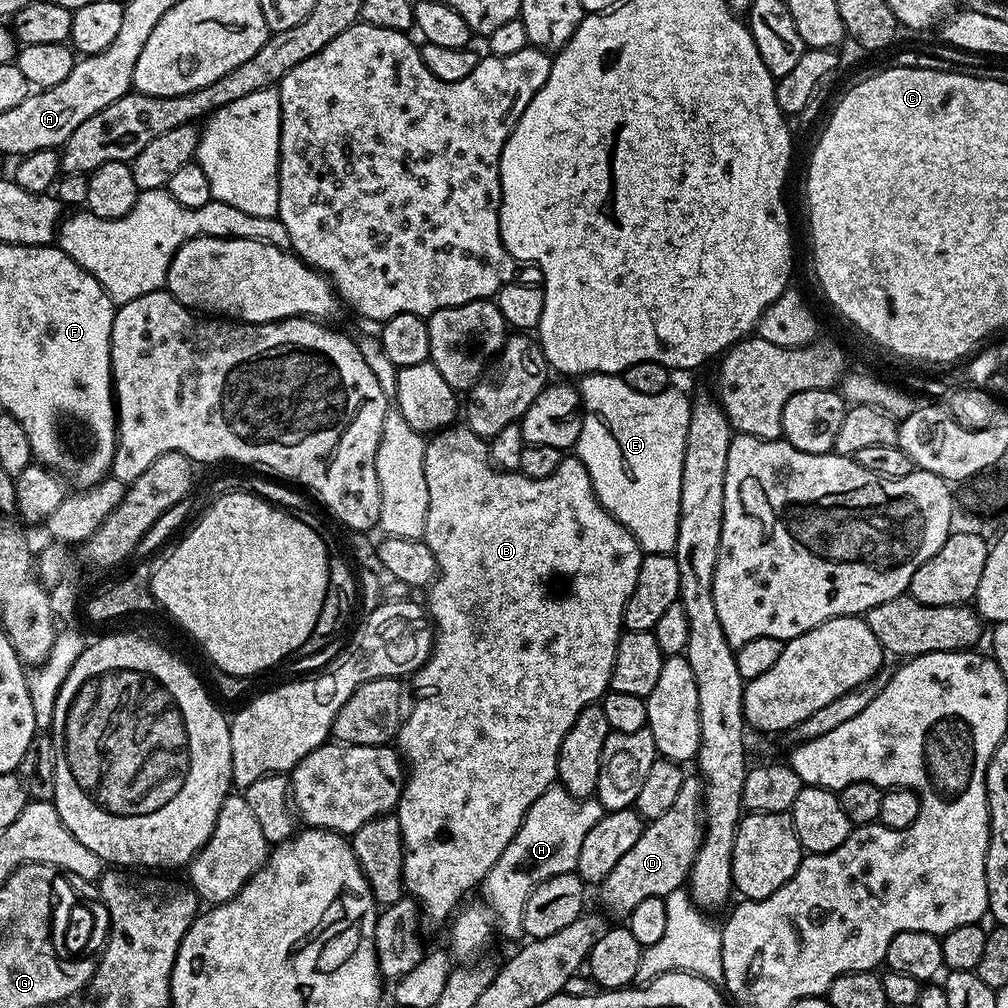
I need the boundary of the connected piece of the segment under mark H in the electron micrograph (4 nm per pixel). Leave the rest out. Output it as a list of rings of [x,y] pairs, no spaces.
[[[553,786],[547,788],[530,810],[526,810],[526,818],[522,818],[522,826],[518,826],[518,834],[508,840],[506,850],[502,850],[502,858],[494,862],[494,866],[484,876],[482,893],[484,892],[483,903],[489,912],[492,913],[495,923],[498,925],[498,932],[508,940],[516,940],[524,936],[522,926],[522,914],[526,910],[526,898],[530,898],[539,884],[546,882],[546,878],[554,878],[558,874],[575,872],[578,866],[578,854],[582,850],[582,841],[586,839],[586,834],[590,834],[594,822],[598,822],[604,817],[604,807],[595,798],[579,800],[574,798],[565,788]]]

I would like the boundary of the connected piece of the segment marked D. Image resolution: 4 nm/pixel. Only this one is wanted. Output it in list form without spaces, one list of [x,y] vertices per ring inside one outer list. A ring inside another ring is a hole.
[[[696,774],[685,775],[682,790],[678,790],[678,802],[674,802],[674,806],[670,806],[670,810],[666,810],[666,814],[662,814],[662,818],[651,821],[645,827],[642,838],[638,838],[638,842],[634,842],[633,848],[619,860],[618,866],[614,866],[614,870],[610,870],[610,874],[606,874],[606,878],[600,881],[598,891],[600,891],[600,900],[604,903],[606,911],[613,912],[620,918],[627,917],[628,913],[634,910],[634,906],[638,906],[638,902],[644,901],[645,898],[668,896],[687,881],[688,871],[692,868],[694,858],[700,849],[700,842],[704,838],[703,799],[704,786],[701,777]]]

